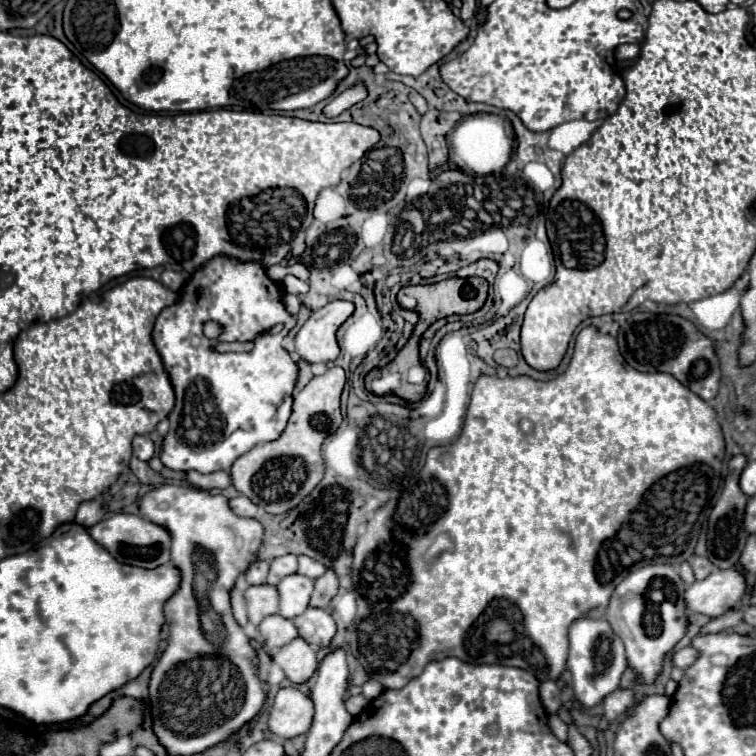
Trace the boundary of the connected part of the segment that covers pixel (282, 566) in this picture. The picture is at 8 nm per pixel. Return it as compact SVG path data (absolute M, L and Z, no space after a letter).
M285 554L285 556L277 556L271 560L269 564L269 576L267 582L271 586L277 586L277 582L289 574L297 572L297 556L295 554Z

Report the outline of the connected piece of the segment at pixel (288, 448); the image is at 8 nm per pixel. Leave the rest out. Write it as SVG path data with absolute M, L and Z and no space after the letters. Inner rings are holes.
M335 366L329 368L325 374L321 376L313 376L311 382L293 396L293 410L291 410L291 418L283 430L283 434L273 440L273 442L263 442L257 444L255 448L251 448L247 454L243 454L241 458L235 460L235 464L231 466L229 474L231 474L231 486L241 492L243 496L247 496L253 504L259 502L259 506L269 512L269 514L285 514L291 508L295 508L323 478L325 474L325 464L321 458L321 444L323 440L337 430L337 426L341 424L341 410L339 410L339 398L345 386L345 370Z

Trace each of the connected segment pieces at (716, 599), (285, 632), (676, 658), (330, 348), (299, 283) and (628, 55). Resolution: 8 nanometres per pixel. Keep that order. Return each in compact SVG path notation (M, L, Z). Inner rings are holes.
M715 570L685 590L685 606L689 606L691 614L721 616L741 602L745 590L745 578L739 570Z
M279 614L263 618L263 622L259 624L259 632L265 640L265 646L269 648L281 648L299 636L293 622L287 618L281 618Z
M687 646L687 648L677 650L677 652L671 656L671 662L673 662L673 666L685 670L685 668L689 668L689 666L697 660L697 656L699 656L699 652L697 652L693 646Z
M333 300L311 312L295 336L295 352L309 364L335 360L339 356L339 344L335 340L337 328L353 314L353 308L353 302Z
M287 276L283 280L283 290L289 292L289 294L299 296L299 294L305 294L309 290L309 284L303 282L303 280L299 280L299 278L295 278L295 276Z
M621 44L615 50L617 60L635 60L639 56L639 44Z

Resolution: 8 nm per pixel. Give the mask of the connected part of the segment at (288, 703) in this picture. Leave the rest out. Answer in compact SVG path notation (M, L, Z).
M281 688L269 714L269 730L285 740L305 734L313 720L313 702L295 688Z

